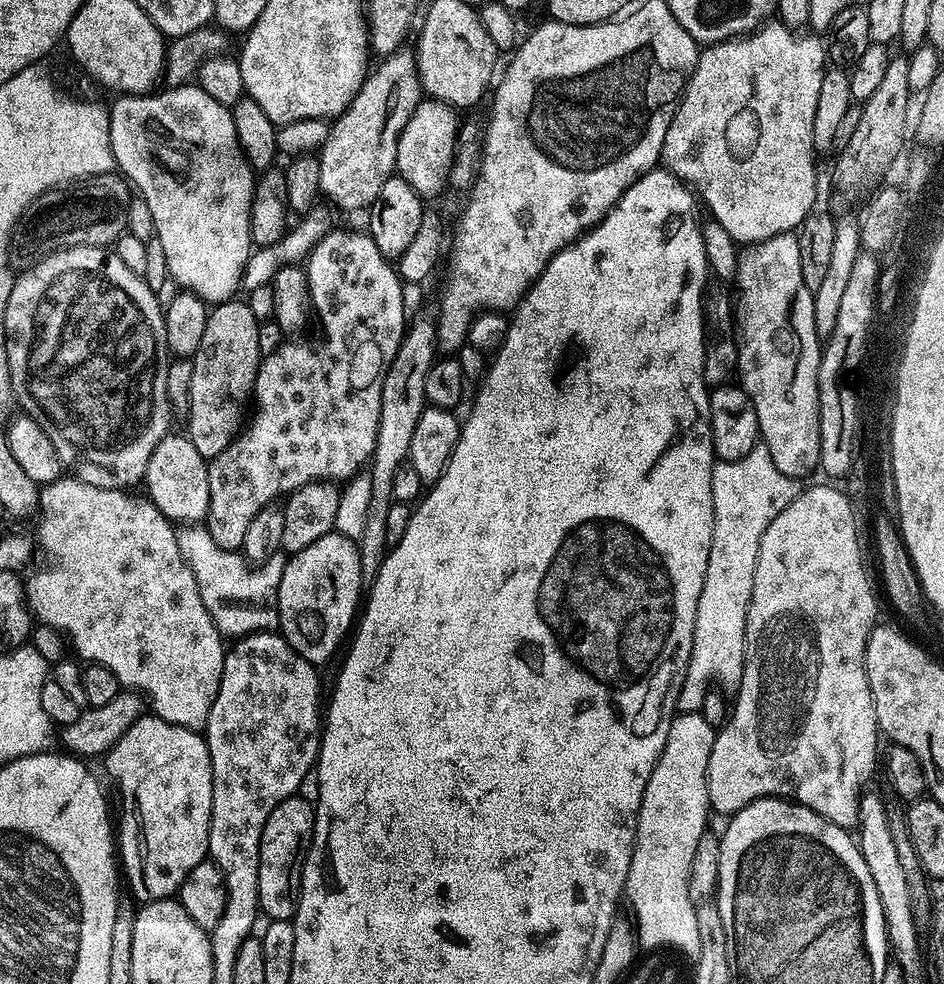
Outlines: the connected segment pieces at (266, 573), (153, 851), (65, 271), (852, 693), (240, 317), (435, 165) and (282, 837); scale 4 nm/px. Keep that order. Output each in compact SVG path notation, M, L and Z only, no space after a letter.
M203 525L185 527L177 536L183 560L190 566L195 581L198 582L203 605L221 635L239 638L254 632L273 631L279 627L278 586L281 585L282 571L287 560L283 553L272 555L267 562L252 569L237 551L230 552L219 547Z
M142 714L136 719L134 726L130 726L130 730L126 730L126 734L122 734L122 738L118 738L118 742L103 757L102 763L108 767L108 776L116 783L116 788L120 791L121 798L124 799L124 817L118 820L118 860L122 865L122 876L127 887L128 884L132 887L133 894L140 899L140 902L167 900L175 897L179 893L182 882L190 874L190 870L194 870L194 866L201 864L208 856L214 786L212 785L212 763L207 739L197 729L166 722L155 714Z
M74 246L73 248L62 248L58 252L51 253L43 258L37 259L35 263L29 267L28 271L19 273L13 279L12 289L10 290L10 298L6 302L6 314L2 318L2 330L6 334L6 354L8 355L8 365L10 366L10 378L12 379L12 391L14 393L14 400L17 405L21 404L23 411L34 422L38 422L38 426L42 426L42 430L46 430L46 438L50 438L50 442L54 442L54 450L58 450L58 458L61 465L65 469L68 468L75 479L93 484L99 488L119 488L121 490L131 489L131 484L139 485L146 474L146 466L150 462L150 454L154 454L154 446L158 446L158 442L162 437L169 435L170 428L164 424L155 424L152 421L152 395L156 392L156 359L160 355L165 355L168 352L168 343L166 342L166 322L164 321L164 308L159 304L156 293L150 290L150 286L144 280L144 277L134 274L134 270L122 263L122 258L118 258L118 254L111 247L101 246L95 248L94 246Z
M816 484L813 488L797 491L794 502L766 526L766 534L762 534L758 546L758 566L754 570L754 590L750 594L750 606L746 614L746 630L744 631L744 673L739 692L735 693L736 709L731 709L726 723L717 731L714 750L710 750L708 769L706 770L706 790L708 791L708 807L713 813L721 812L724 818L731 817L733 812L742 810L750 802L763 800L766 796L791 798L797 804L805 804L810 810L822 814L830 822L840 828L855 829L860 816L860 786L878 768L878 752L876 756L876 715L874 702L868 685L868 672L864 669L864 651L868 645L868 635L877 627L876 596L872 593L872 584L868 581L868 572L864 569L864 556L860 553L860 536L856 533L857 513L851 501L843 491L831 488L828 484Z
M233 298L224 301L223 304L215 305L208 313L202 342L198 346L196 355L191 357L193 378L190 381L189 406L186 413L188 440L194 442L194 450L198 450L198 454L202 454L207 461L222 454L222 450L226 450L226 446L230 446L242 431L242 425L246 420L244 411L247 408L249 411L250 401L253 399L256 386L256 375L262 359L258 350L260 326L261 321L257 320L250 306L240 298Z
M431 98L421 99L419 106L410 114L410 122L402 130L398 138L398 154L396 155L396 172L411 186L422 198L436 196L450 184L452 175L452 159L456 157L456 146L458 143L458 123L456 124L457 109L450 104L443 104L441 100Z
M298 794L278 802L278 806L270 810L270 818L266 818L258 858L258 898L260 912L266 914L268 920L292 920L296 915L304 859L308 857L308 847L312 844L315 821L314 805Z

